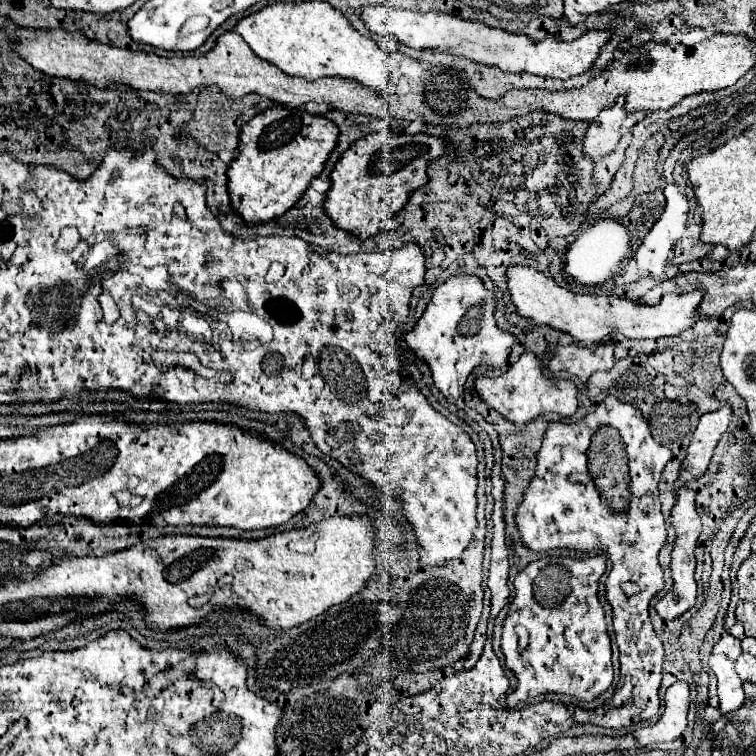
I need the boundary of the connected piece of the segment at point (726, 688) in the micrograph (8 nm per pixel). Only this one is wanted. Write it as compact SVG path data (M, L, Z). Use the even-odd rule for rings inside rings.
M710 655L708 659L710 669L714 671L718 679L718 699L720 699L720 713L732 713L740 709L746 701L742 681L738 679L734 671L734 661L730 661L726 655Z

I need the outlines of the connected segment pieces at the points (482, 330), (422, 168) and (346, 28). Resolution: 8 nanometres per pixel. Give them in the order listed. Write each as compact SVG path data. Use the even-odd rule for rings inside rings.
M472 275L450 277L446 283L442 283L434 291L424 315L418 319L414 329L406 333L406 343L414 351L414 355L430 367L434 387L438 387L438 391L444 397L448 397L458 409L466 411L466 415L470 419L474 419L490 435L490 441L492 441L492 447L494 447L494 467L492 467L494 537L492 537L492 561L490 561L490 565L494 561L498 561L500 563L498 575L502 575L504 571L506 573L510 571L510 563L508 563L508 549L506 549L506 543L504 543L504 517L502 517L504 479L500 475L502 451L500 451L500 443L498 443L498 433L492 431L492 427L484 421L482 415L468 409L464 405L464 399L462 399L462 385L466 383L468 375L479 365L485 365L488 368L490 366L491 368L499 367L508 360L508 351L514 345L514 335L508 335L508 333L504 333L502 329L496 327L494 305L496 305L494 295L484 287L484 283L478 277L472 277ZM452 385L458 385L458 389L450 389Z
M372 133L368 137L362 137L360 141L356 141L356 145L350 145L342 153L342 157L336 161L336 165L330 173L330 189L328 189L326 201L324 201L326 217L330 217L330 221L336 227L340 227L342 231L348 231L350 235L354 235L362 241L384 231L384 227L386 227L384 223L388 219L392 219L398 211L404 209L410 193L428 183L426 169L428 169L430 161L444 155L444 151L446 151L446 143L442 139L424 135L424 133L418 133L418 135Z
M280 1L266 5L262 11L244 17L234 31L244 37L260 59L274 63L288 75L298 75L308 81L342 77L354 79L380 95L388 91L386 53L374 39L360 35L338 9L324 1Z

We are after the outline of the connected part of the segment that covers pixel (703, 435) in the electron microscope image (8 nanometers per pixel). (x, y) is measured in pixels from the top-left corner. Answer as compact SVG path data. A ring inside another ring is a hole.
M724 405L722 409L712 411L712 413L704 413L700 417L698 427L696 427L692 441L690 441L690 447L688 447L688 455L682 461L678 479L674 483L674 489L680 489L690 479L696 479L696 477L706 473L706 469L710 465L710 457L714 453L714 447L720 441L722 433L726 431L730 419L732 419L730 405Z

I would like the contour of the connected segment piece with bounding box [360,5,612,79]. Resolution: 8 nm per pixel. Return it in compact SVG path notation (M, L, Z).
M364 5L360 11L360 19L364 21L366 29L370 33L390 37L394 35L400 43L412 49L432 49L432 51L446 51L452 55L460 55L478 63L500 67L506 73L532 73L542 77L558 77L568 79L574 75L586 73L600 49L610 41L610 31L588 31L582 37L574 41L558 41L554 37L546 37L542 41L534 41L532 37L524 33L508 33L502 29L492 29L482 23L462 21L454 15L430 11L406 11L406 9L394 9L388 5Z

